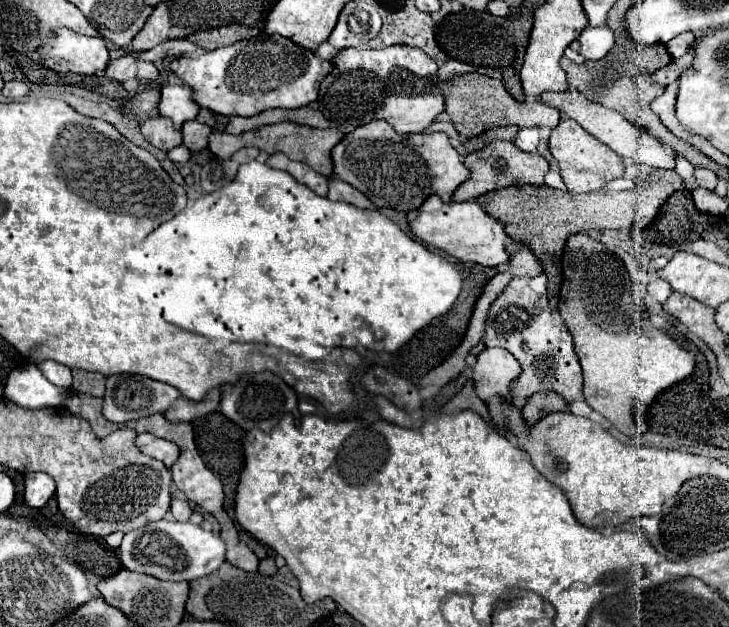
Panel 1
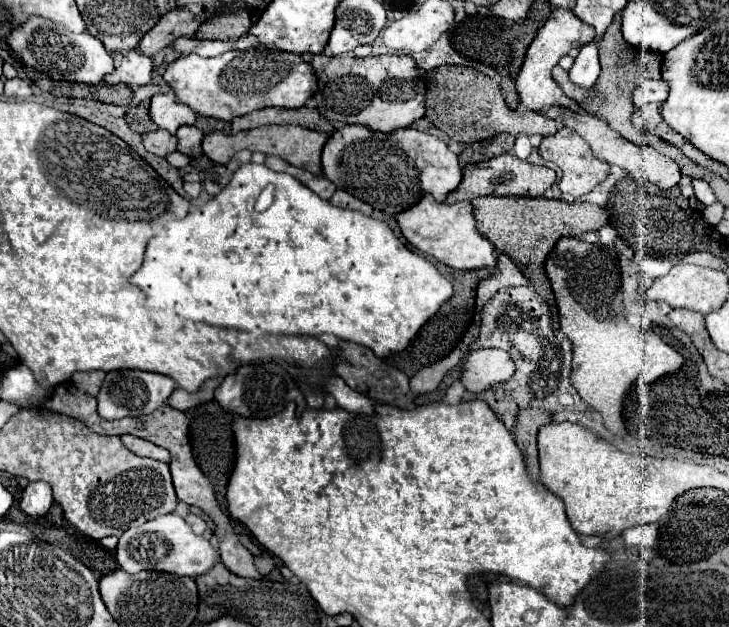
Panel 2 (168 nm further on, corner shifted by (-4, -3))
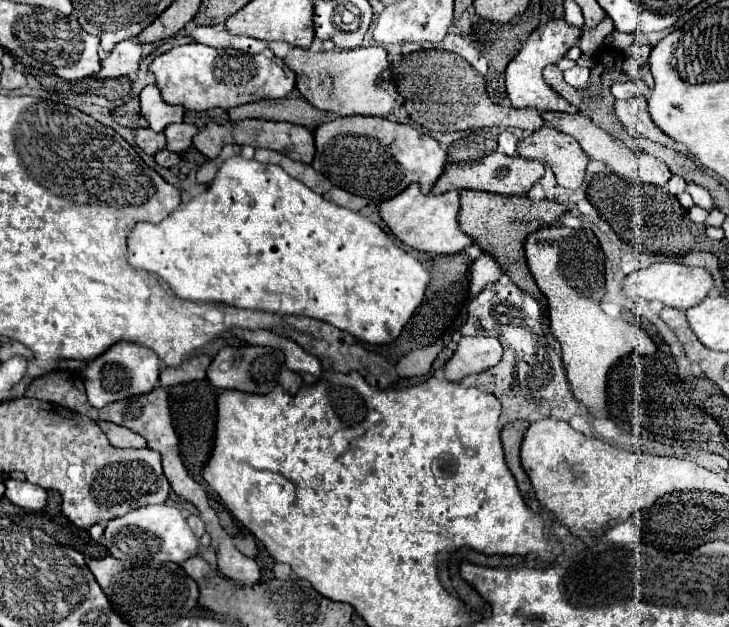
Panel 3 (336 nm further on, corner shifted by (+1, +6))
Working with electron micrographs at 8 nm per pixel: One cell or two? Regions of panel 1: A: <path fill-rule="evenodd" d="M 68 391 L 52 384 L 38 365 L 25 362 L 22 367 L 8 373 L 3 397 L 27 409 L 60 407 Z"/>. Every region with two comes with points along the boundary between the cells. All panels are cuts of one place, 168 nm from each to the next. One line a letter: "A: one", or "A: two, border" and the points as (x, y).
A: one

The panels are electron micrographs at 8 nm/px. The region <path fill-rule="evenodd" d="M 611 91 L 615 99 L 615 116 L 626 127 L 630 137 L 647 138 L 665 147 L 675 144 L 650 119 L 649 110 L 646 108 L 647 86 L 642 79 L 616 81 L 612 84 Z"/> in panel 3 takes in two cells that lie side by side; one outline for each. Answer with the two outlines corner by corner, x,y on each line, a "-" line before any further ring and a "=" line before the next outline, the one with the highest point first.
628,79
625,81
616,81
615,83
613,83
611,91
614,99
627,99
640,94
646,95
647,86
644,81
642,81
642,79
=
643,94
627,99
615,99
615,116
619,123
626,127
630,137
647,138
661,146
672,147
675,141
659,131
659,128
650,119
646,99
647,96

